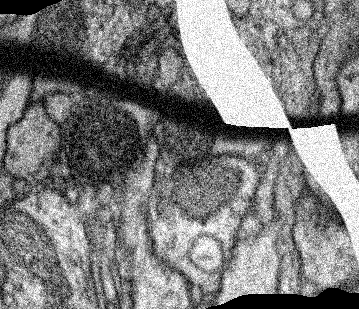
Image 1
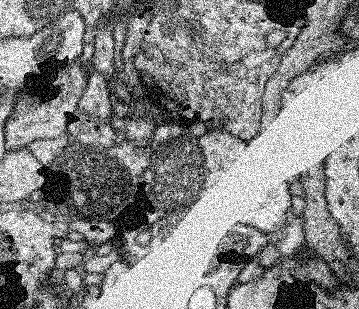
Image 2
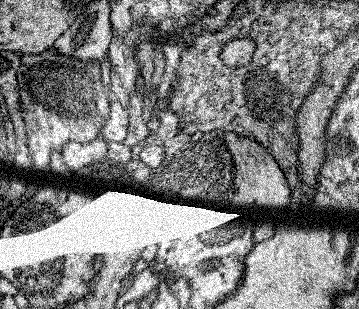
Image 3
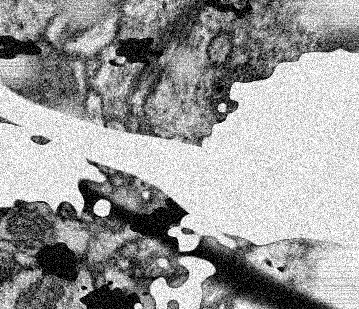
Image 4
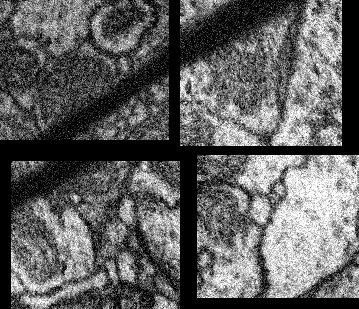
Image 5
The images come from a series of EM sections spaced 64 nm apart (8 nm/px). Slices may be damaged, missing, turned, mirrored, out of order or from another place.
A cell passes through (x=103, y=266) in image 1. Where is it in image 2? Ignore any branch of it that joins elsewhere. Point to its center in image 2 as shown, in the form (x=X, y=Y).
(x=74, y=282)

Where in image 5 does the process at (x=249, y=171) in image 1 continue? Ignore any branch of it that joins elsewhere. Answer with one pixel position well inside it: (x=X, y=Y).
(x=215, y=217)

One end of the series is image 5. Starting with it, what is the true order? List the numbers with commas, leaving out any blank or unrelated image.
5, 4, 3, 2, 1

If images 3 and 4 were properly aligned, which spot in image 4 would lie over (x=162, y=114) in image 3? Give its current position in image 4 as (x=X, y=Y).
(x=139, y=108)

